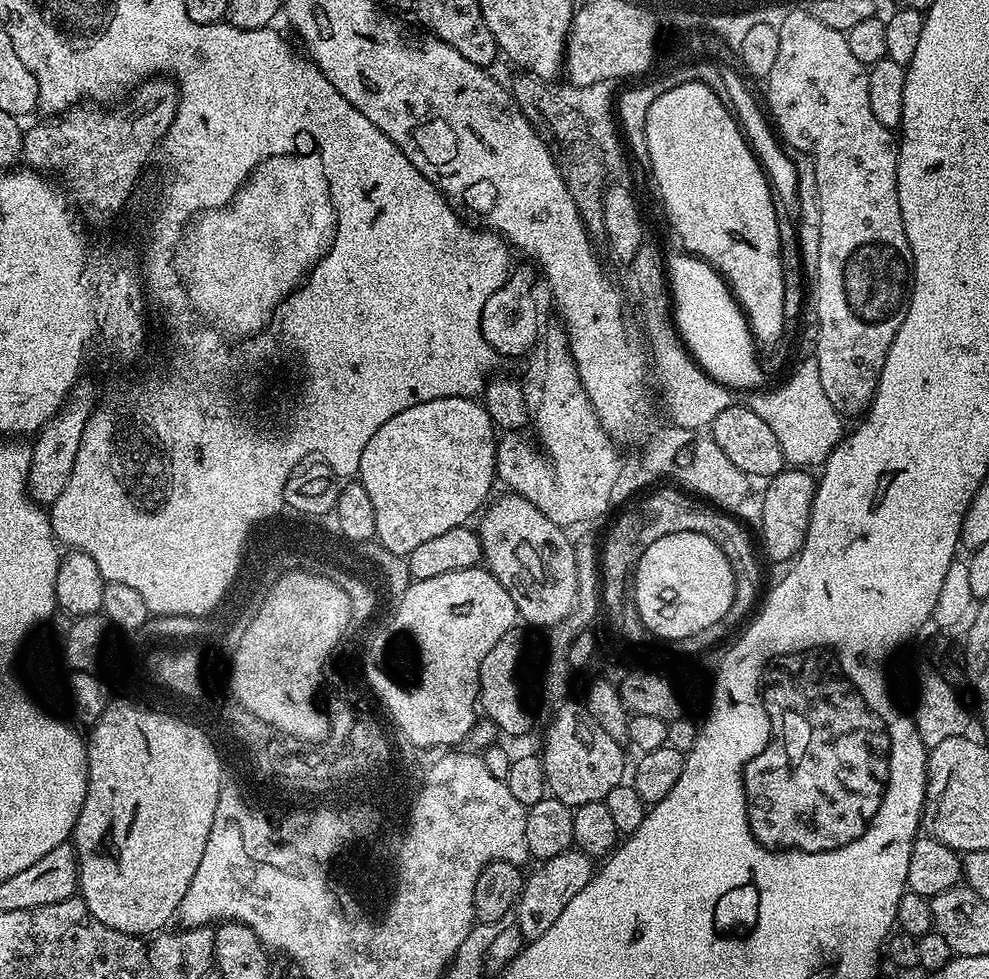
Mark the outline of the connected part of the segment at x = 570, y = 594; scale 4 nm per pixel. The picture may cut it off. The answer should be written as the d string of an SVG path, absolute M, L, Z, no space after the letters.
M515 494L503 495L497 495L479 517L482 560L494 578L506 586L510 598L514 598L519 619L544 630L572 611L576 595L576 549L573 541L568 541L564 533L567 531L550 522L529 500Z

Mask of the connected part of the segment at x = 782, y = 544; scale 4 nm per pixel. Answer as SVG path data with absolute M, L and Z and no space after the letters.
M788 466L765 484L768 485L764 488L764 501L760 504L760 532L764 535L764 552L772 560L791 562L806 542L817 481L811 471Z

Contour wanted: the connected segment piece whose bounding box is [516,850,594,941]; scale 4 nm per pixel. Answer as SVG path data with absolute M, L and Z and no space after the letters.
M569 850L558 854L554 858L543 861L524 881L524 889L520 895L520 903L516 905L517 925L519 925L521 934L525 941L537 940L554 922L558 922L558 914L566 910L566 902L586 886L594 875L593 857L579 850Z

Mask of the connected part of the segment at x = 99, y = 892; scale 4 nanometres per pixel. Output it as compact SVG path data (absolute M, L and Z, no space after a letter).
M123 706L113 707L107 712L103 724L96 729L95 736L87 737L86 747L88 761L92 763L92 779L88 781L86 798L78 814L76 829L70 837L76 849L76 861L80 867L78 896L88 907L89 914L98 918L102 926L110 926L110 930L118 930L122 934L148 938L171 925L168 923L179 913L182 898L186 898L186 890L190 890L190 878L194 878L194 873L198 870L198 862L202 862L202 854L206 850L206 838L210 838L214 810L218 806L218 798L222 791L222 783L220 784L222 756L213 739L202 729L193 731L184 724L176 723L176 720L164 719L164 716L148 715L148 712Z

